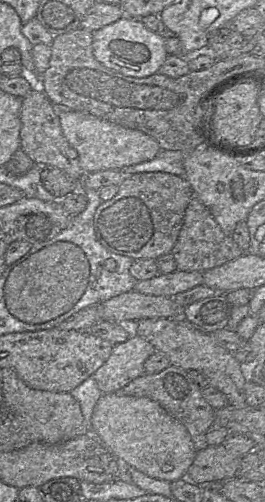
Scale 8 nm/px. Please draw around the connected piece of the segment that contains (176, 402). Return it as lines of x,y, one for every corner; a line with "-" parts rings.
170,365
157,374
143,374
114,394
148,398
157,402
169,415
185,426
196,451
208,447
206,433
214,424
215,410
205,401
202,396
202,389
190,378
185,370

